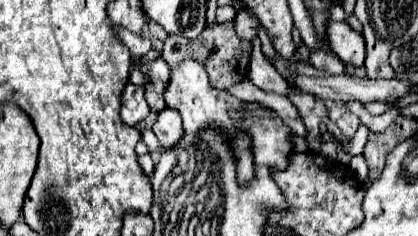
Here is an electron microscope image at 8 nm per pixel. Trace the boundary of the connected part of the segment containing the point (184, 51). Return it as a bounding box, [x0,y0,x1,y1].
[162,21,250,89]

